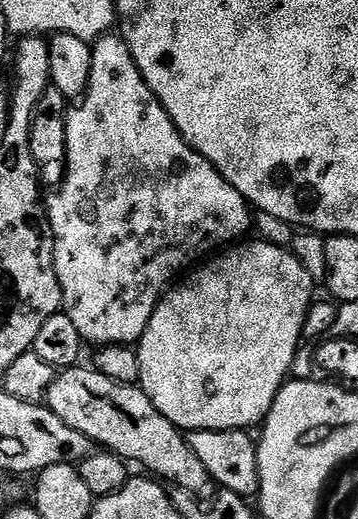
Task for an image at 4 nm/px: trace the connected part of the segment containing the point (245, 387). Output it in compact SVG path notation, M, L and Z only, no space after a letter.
M262 238L254 239L236 243L224 251L227 252L224 256L216 255L214 258L200 263L194 270L188 271L174 287L163 293L163 299L159 301L159 305L149 318L149 326L145 326L145 334L139 339L137 345L139 354L138 387L142 388L144 394L153 402L153 406L157 406L161 415L169 418L169 422L173 422L180 430L200 432L201 430L229 430L230 428L254 429L255 423L256 427L260 422L266 420L267 411L273 406L277 394L291 376L295 356L301 350L305 318L309 314L313 297L316 295L316 293L314 294L315 280L311 277L310 270L293 253L287 252L291 250L278 244L271 244Z

